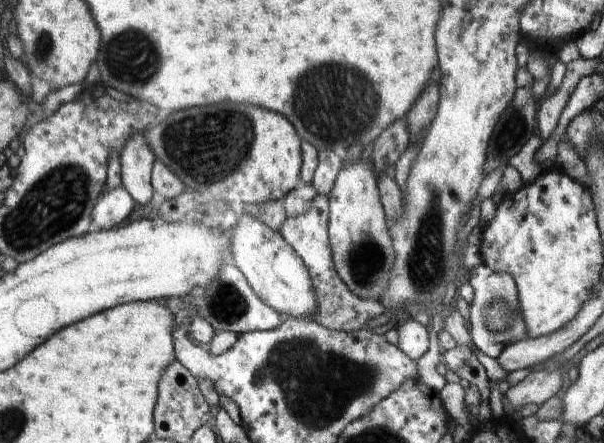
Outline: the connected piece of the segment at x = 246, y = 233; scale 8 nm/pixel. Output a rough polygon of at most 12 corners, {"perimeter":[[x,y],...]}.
{"perimeter":[[243,213],[231,249],[253,293],[279,315],[313,320],[304,261]]}

